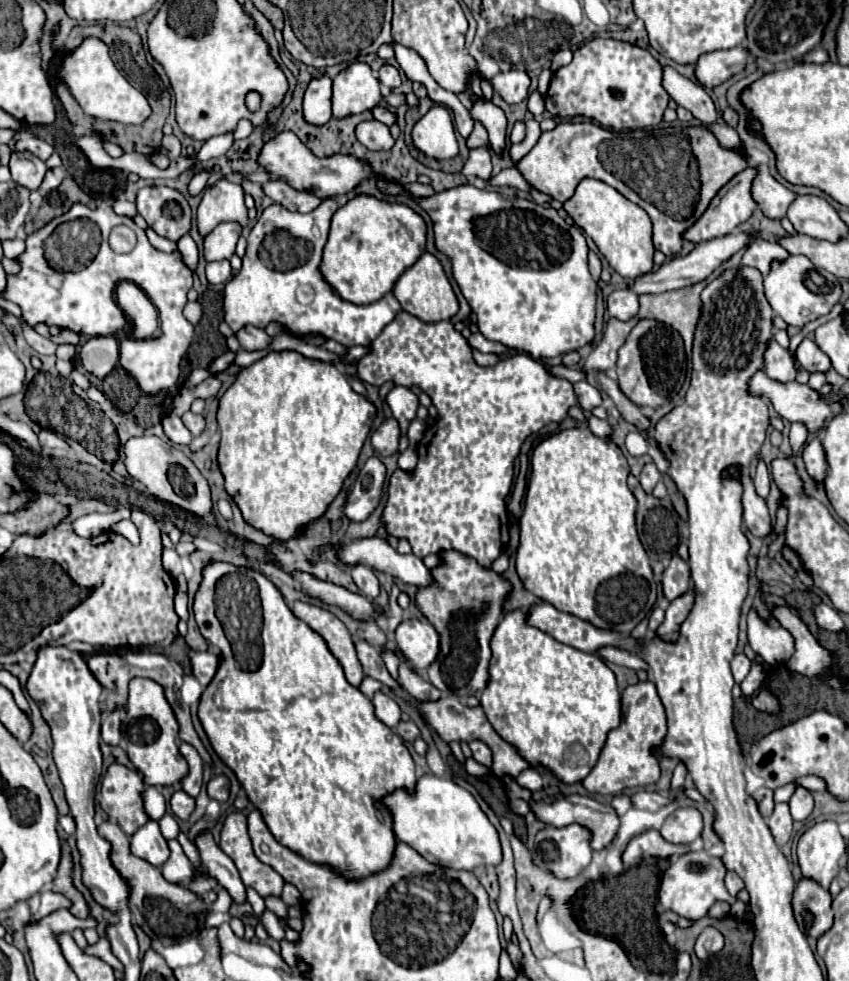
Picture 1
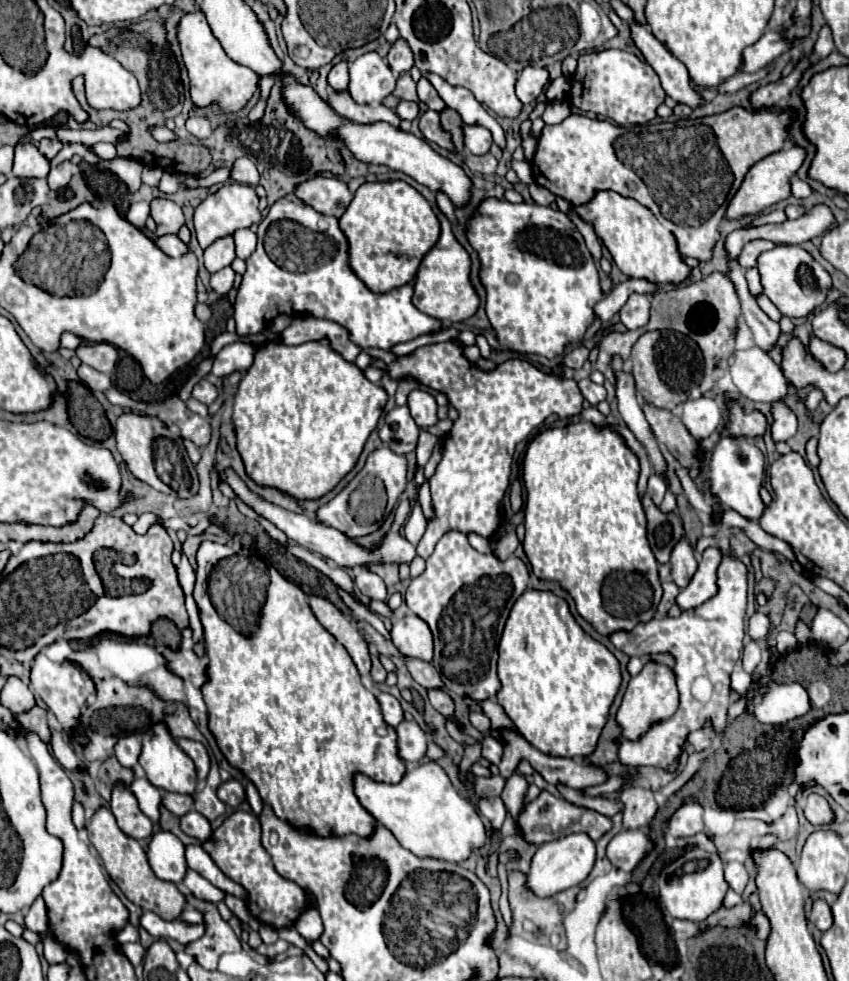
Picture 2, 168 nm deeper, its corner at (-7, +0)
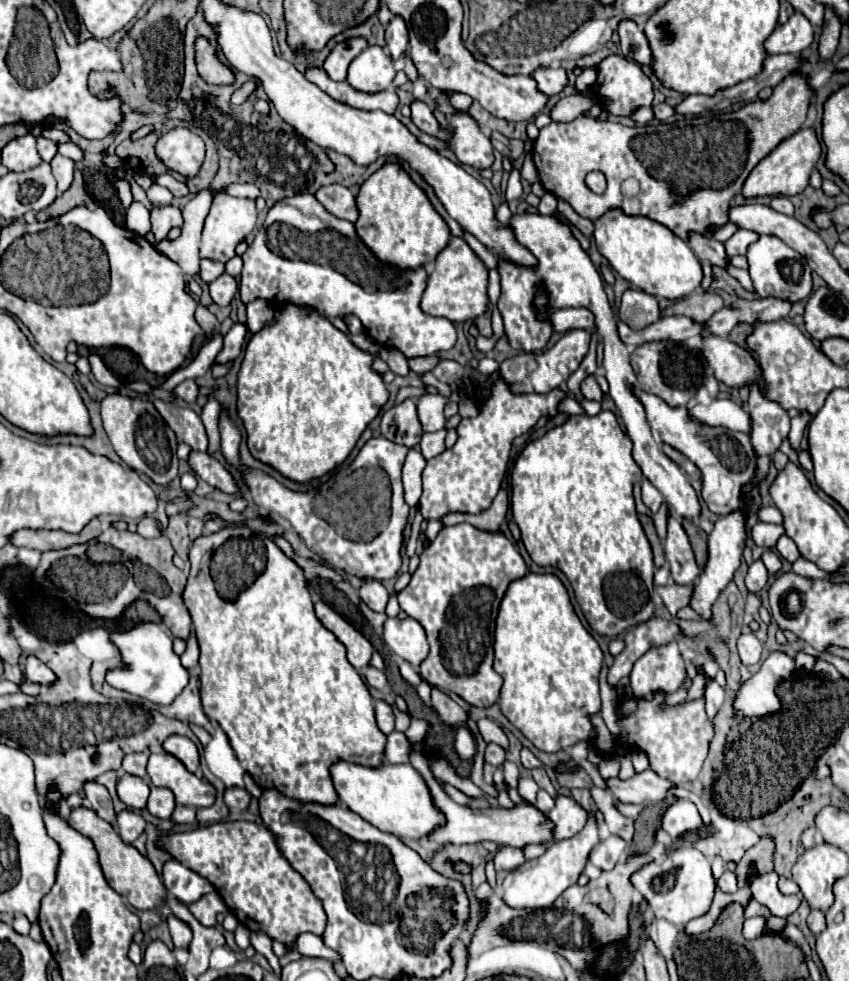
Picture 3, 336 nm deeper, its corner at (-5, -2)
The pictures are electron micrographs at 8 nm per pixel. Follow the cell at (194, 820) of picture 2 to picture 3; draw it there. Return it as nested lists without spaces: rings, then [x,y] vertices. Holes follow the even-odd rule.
[[[178,805],[172,813],[172,821],[180,823],[180,825],[188,825],[188,823],[196,823],[196,809],[188,807],[188,805]]]

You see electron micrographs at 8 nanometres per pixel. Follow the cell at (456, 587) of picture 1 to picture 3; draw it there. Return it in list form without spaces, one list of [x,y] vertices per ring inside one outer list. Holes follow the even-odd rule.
[[[468,523],[444,527],[428,549],[420,555],[420,565],[412,575],[406,589],[398,593],[400,609],[416,619],[424,629],[430,643],[430,655],[420,665],[420,675],[444,691],[452,691],[474,707],[490,707],[498,701],[502,689],[502,677],[492,669],[494,661],[494,629],[500,603],[512,581],[522,579],[528,567],[510,539],[502,533],[480,531]]]

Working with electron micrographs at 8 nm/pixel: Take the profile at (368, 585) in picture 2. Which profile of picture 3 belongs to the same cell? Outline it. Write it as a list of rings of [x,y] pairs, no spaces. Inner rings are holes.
[[[368,579],[362,583],[362,587],[358,589],[362,601],[374,609],[374,611],[384,611],[388,603],[388,591],[384,589],[384,585],[376,579]]]

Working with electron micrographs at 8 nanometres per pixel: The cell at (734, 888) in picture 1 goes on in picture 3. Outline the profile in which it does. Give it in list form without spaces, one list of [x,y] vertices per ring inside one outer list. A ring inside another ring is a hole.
[[[724,871],[722,877],[718,879],[718,889],[724,891],[724,893],[736,893],[736,891],[738,891],[738,879],[736,879],[736,873]]]

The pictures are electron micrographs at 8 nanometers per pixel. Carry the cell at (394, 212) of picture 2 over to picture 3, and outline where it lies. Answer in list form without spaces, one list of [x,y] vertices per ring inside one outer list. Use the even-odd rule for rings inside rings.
[[[386,163],[360,185],[356,207],[358,221],[354,227],[362,243],[376,259],[398,269],[410,271],[432,263],[450,241],[450,229],[444,219],[434,211],[424,191],[396,163]]]

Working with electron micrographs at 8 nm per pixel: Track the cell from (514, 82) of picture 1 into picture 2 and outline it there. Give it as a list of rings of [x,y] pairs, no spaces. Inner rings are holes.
[[[526,67],[518,75],[516,95],[522,103],[534,103],[548,83],[550,83],[550,73],[544,67]]]

